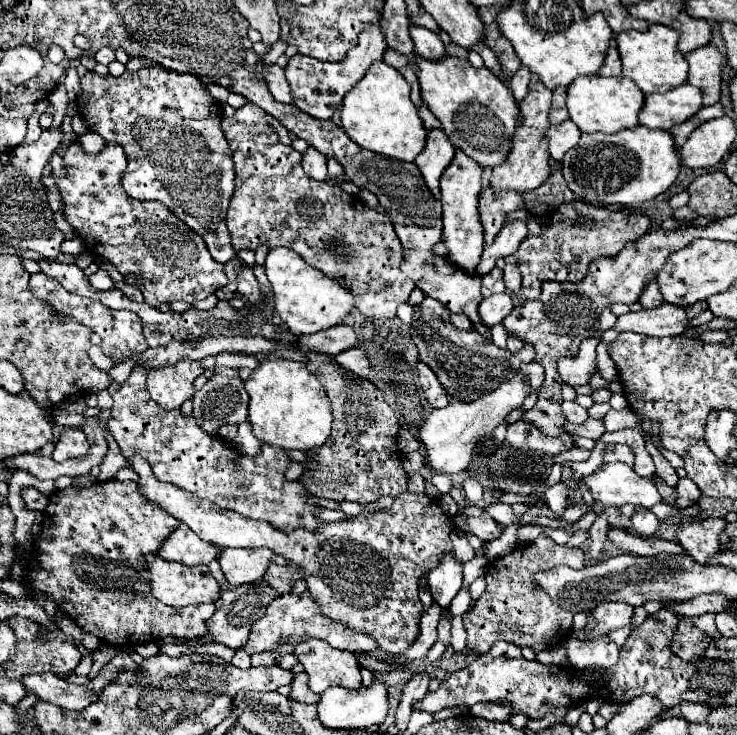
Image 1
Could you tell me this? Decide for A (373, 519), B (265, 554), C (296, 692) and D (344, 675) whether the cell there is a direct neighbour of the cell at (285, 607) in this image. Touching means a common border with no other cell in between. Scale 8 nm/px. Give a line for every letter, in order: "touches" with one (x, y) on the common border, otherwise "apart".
A: touches (338, 621)
B: apart
C: apart
D: touches (324, 641)

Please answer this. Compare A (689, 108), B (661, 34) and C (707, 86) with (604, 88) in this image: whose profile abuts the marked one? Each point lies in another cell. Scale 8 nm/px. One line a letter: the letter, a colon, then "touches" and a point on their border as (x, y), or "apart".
A: touches (641, 109)
B: touches (634, 83)
C: apart

